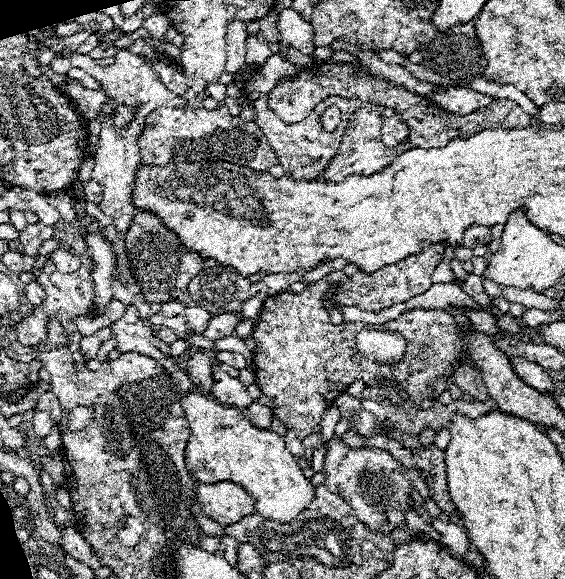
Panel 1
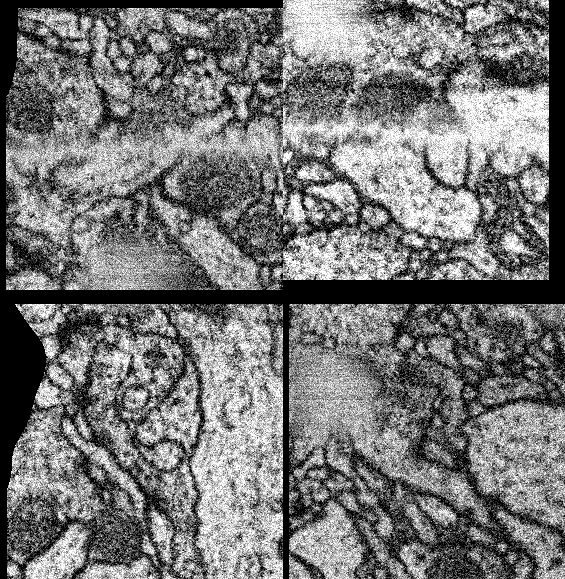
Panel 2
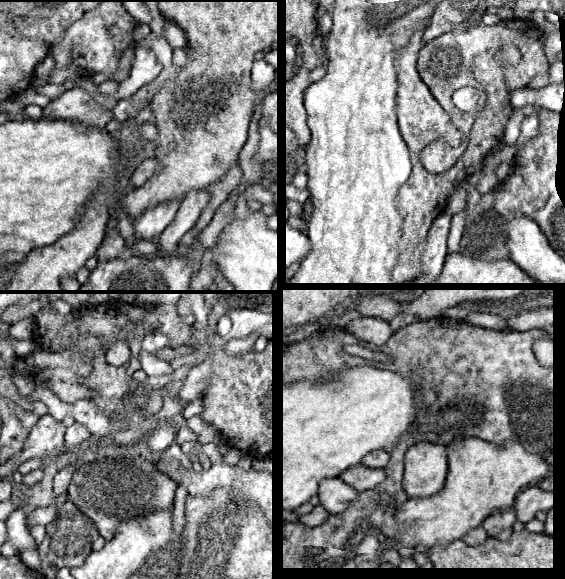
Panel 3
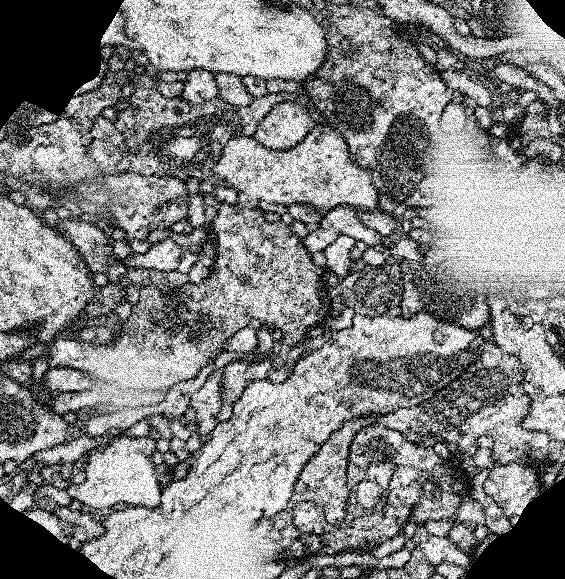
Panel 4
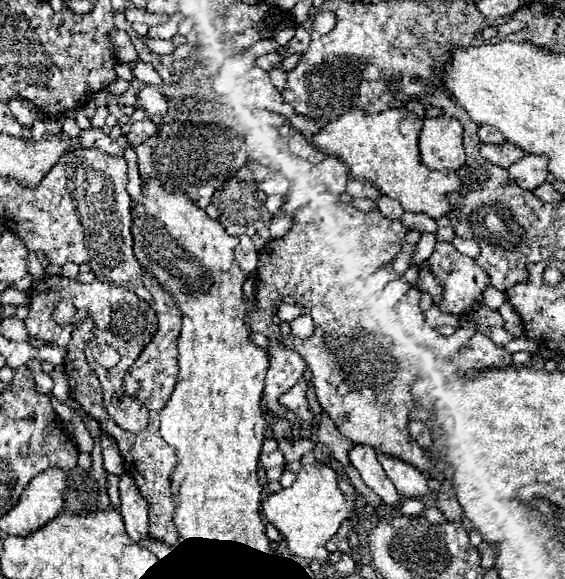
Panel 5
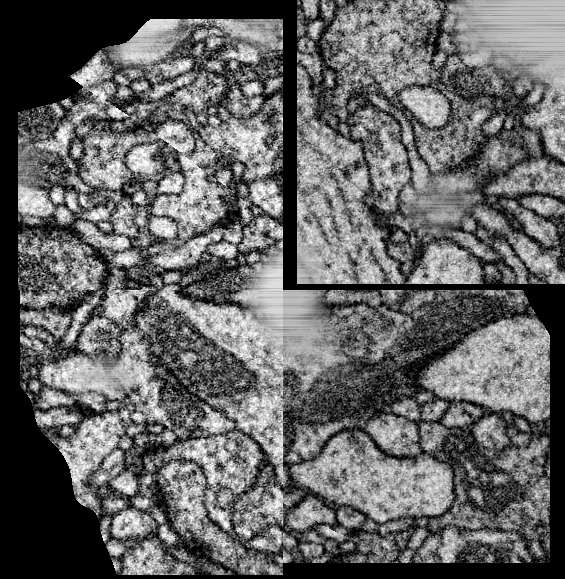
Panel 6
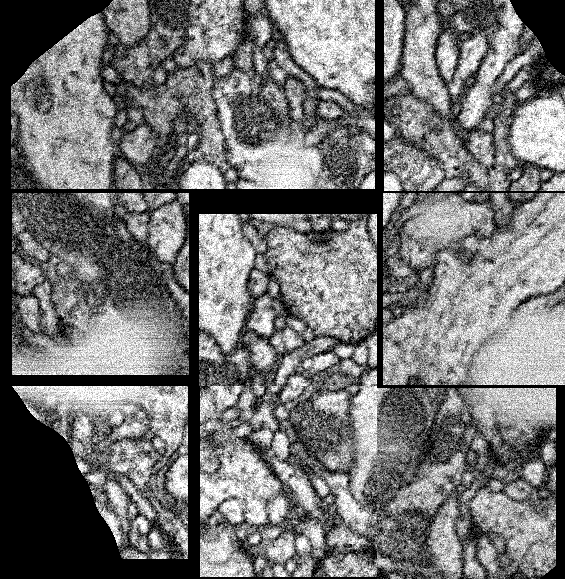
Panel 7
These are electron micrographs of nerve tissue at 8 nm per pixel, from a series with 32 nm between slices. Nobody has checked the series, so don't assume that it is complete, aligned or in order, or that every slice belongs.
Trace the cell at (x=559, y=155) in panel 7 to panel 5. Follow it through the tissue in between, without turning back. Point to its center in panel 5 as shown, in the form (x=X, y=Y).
(x=309, y=513)

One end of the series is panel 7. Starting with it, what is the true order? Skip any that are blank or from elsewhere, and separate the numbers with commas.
7, 6, 1, 2, 4, 3, 5

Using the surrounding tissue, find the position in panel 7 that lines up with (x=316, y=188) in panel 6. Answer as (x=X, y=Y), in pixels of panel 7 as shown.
(x=490, y=283)

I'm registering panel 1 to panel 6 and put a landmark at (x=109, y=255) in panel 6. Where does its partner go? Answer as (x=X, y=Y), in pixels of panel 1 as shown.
(x=54, y=199)

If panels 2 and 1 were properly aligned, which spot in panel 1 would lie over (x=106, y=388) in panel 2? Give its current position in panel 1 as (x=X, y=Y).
(x=312, y=93)

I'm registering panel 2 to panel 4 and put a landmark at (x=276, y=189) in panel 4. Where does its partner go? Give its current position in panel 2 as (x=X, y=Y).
(x=411, y=212)

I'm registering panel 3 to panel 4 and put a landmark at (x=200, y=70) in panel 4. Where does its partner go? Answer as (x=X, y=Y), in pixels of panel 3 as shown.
(x=325, y=483)

